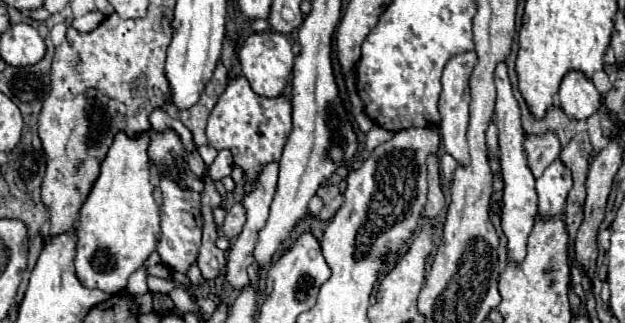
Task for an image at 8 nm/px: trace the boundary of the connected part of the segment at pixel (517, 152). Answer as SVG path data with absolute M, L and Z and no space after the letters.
M499 63L495 69L495 85L497 85L497 101L495 101L495 123L499 127L499 147L501 147L501 167L505 179L505 193L503 193L503 213L501 213L501 229L507 237L507 251L509 259L525 259L527 237L533 229L533 215L537 213L537 193L535 193L535 179L529 175L529 167L525 167L525 149L523 139L525 133L521 129L521 113L519 105L513 97L511 83L507 77L505 63Z

